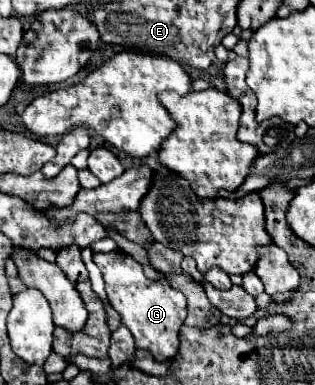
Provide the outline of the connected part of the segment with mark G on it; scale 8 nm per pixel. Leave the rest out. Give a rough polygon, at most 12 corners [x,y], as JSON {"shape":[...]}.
{"shape":[[93,253],[135,345],[175,357],[185,295],[129,253]]}

